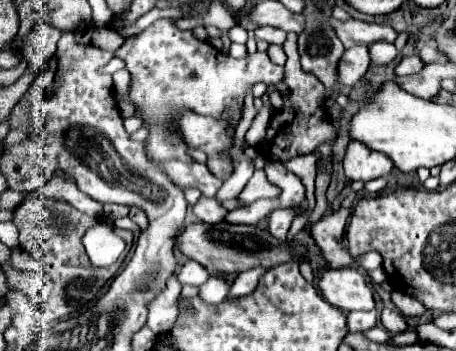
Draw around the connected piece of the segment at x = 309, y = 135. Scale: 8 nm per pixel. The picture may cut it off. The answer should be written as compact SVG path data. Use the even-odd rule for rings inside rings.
M288 32L288 40L284 42L284 52L288 56L286 62L286 78L284 82L290 86L292 94L290 98L284 98L284 108L278 110L268 124L268 138L260 144L260 152L266 156L266 160L274 160L274 162L286 162L298 154L308 154L314 152L322 140L334 138L336 130L332 128L328 114L324 110L324 84L314 76L302 70L300 66L300 54L298 54L298 46L296 46L296 34Z

